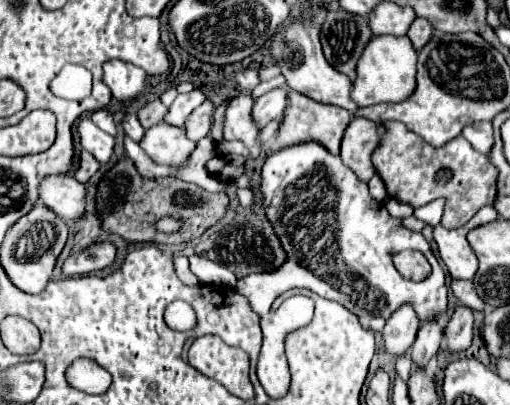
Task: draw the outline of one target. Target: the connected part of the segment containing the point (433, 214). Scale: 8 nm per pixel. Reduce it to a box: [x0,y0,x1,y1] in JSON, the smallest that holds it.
[415,200,443,226]

